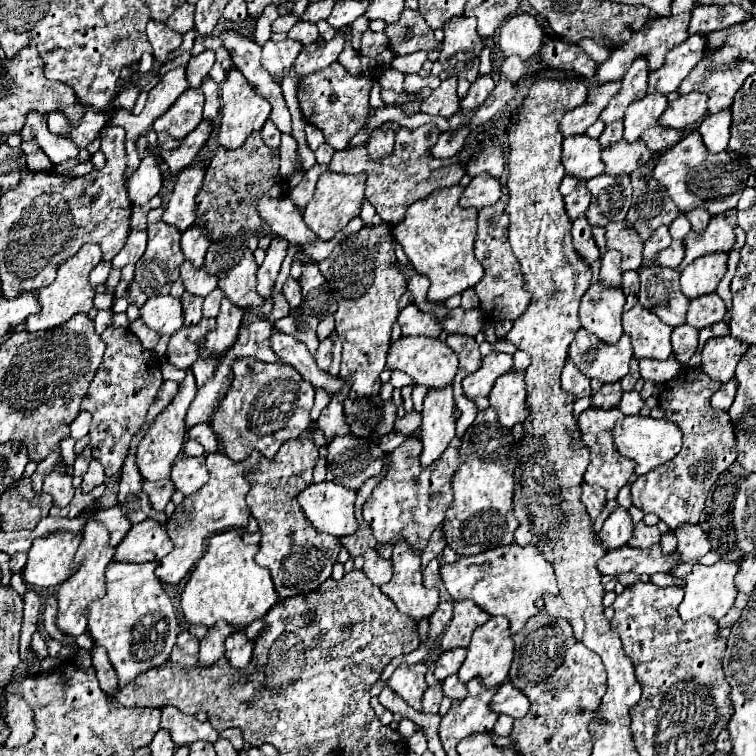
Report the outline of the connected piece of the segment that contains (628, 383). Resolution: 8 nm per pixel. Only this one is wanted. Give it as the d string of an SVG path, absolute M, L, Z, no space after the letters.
M634 358L634 360L632 360L632 364L630 364L630 372L620 380L622 390L624 390L624 392L634 390L634 384L636 384L636 380L638 380L638 378L640 378L640 374L638 374L638 360Z

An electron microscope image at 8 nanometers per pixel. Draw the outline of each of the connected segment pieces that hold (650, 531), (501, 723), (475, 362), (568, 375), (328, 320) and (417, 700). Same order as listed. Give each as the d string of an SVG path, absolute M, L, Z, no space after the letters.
M638 522L634 526L634 534L628 540L628 546L638 546L638 548L648 548L650 544L660 542L660 532L656 526L646 526L644 522Z
M500 716L492 732L494 732L496 736L508 736L508 734L512 732L512 722L514 722L514 718L510 718L510 716Z
M466 336L466 350L462 348L458 352L458 358L460 358L460 368L458 368L458 374L456 374L456 380L454 380L454 392L458 394L456 400L464 398L464 392L462 392L462 378L476 372L480 366L482 366L482 356L480 356L480 350L478 350L478 342L474 338L468 338Z
M566 360L566 364L564 364L564 370L562 370L562 388L566 392L572 392L576 398L592 394L590 378L584 376L582 372L578 372L578 368L574 366L572 360Z
M333 315L323 316L317 328L317 336L320 341L330 336L335 329L335 320Z
M424 662L418 664L400 664L392 678L388 680L388 686L400 696L404 698L412 708L422 710L422 694L428 688L424 676L426 676L428 668Z

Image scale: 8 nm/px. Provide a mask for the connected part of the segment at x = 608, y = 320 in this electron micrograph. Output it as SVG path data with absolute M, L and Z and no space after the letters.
M602 280L592 282L580 302L580 324L606 344L616 344L622 332L622 288L606 288Z

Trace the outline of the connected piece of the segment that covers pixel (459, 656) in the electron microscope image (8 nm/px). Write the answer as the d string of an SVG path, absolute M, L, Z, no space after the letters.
M454 648L454 650L448 650L444 652L440 658L438 658L438 666L436 666L436 678L442 682L446 676L450 674L458 674L458 668L462 666L466 658L466 648Z

